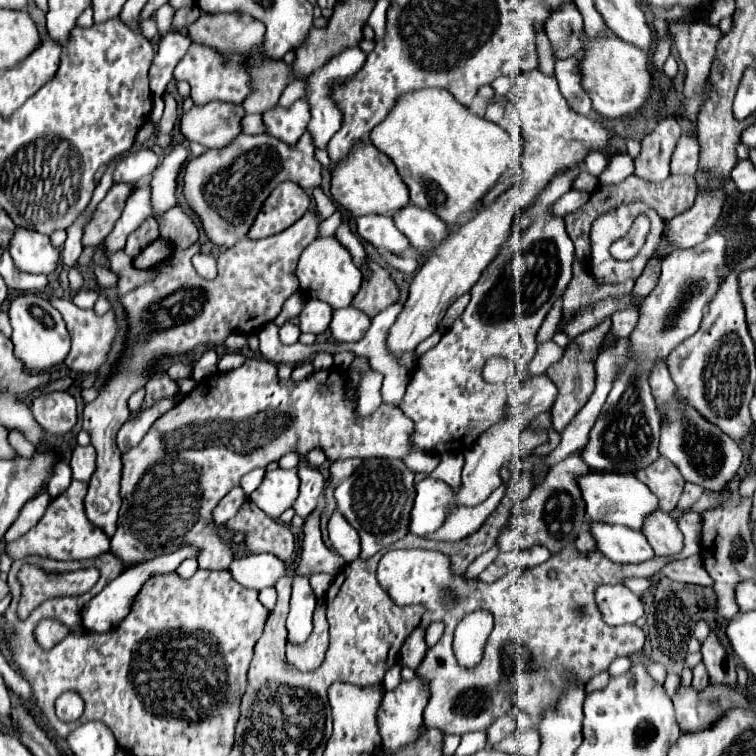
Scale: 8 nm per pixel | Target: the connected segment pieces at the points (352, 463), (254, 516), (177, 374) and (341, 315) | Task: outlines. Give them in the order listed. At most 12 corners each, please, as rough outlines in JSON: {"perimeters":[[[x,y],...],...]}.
{"perimeters":[[[343,460],[331,464],[331,484],[337,486],[361,460]],[[251,500],[223,526],[245,534],[249,556],[293,558],[291,530]],[[173,364],[167,370],[173,380],[191,378],[193,364]],[[353,306],[333,312],[329,330],[337,342],[357,342],[371,320]]]}

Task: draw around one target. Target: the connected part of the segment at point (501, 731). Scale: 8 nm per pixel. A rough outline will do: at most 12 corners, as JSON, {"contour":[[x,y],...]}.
{"contour":[[513,714],[495,720],[487,730],[487,746],[499,744],[515,730]]}

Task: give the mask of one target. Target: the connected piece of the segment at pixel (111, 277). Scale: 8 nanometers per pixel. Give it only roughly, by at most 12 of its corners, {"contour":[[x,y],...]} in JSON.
{"contour":[[97,268],[99,288],[113,286],[117,276],[109,268]]}

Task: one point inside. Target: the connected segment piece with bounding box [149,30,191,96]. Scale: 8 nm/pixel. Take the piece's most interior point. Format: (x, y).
(173, 46)

